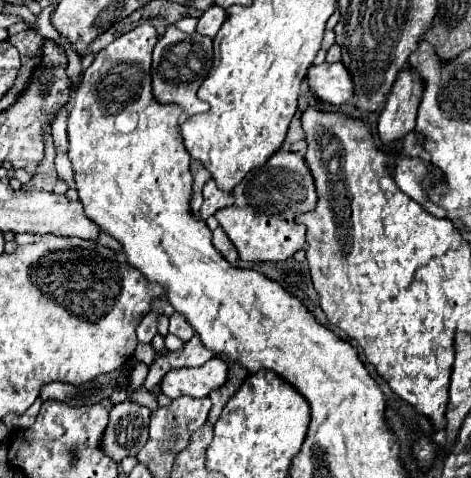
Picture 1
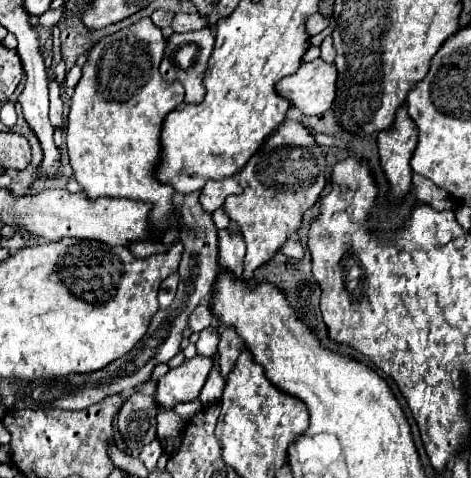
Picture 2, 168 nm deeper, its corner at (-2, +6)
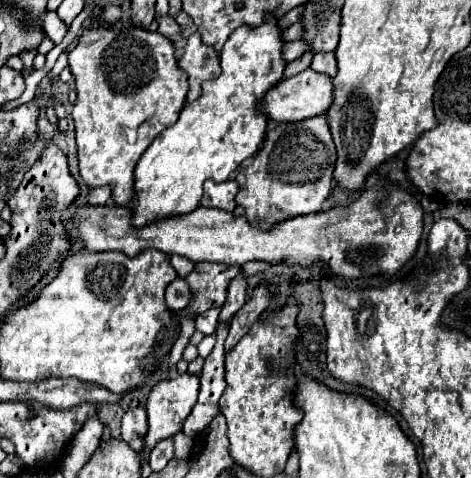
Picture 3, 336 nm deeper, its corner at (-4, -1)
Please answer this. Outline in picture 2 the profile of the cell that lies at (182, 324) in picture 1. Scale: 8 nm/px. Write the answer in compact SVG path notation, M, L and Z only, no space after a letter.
M204 300L190 316L190 330L202 332L210 324L212 324L212 308L210 308L210 300Z

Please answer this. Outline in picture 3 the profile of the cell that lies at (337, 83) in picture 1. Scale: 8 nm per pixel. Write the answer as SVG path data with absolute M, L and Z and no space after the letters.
M306 69L294 77L282 79L276 87L272 87L272 91L268 91L268 95L264 97L262 109L266 115L270 115L272 121L292 123L292 121L304 121L316 115L324 115L330 105L332 105L332 79L324 73Z

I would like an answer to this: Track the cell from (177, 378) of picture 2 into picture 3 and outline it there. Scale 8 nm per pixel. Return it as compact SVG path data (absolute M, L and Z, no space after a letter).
M182 373L178 377L172 377L172 379L166 379L166 381L160 381L154 385L154 389L150 391L148 401L146 401L146 413L148 413L146 455L154 447L156 441L172 437L176 431L182 429L184 419L190 415L192 407L198 401L198 385L200 385L200 379L198 379L198 375L192 375L192 373Z

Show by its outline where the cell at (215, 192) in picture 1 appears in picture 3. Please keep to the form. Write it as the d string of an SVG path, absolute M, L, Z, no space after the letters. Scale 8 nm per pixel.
M208 179L204 183L204 197L200 201L202 207L216 207L216 209L224 209L224 211L234 211L236 203L234 197L238 193L238 183L234 179L228 181L220 181L214 183L212 179Z

